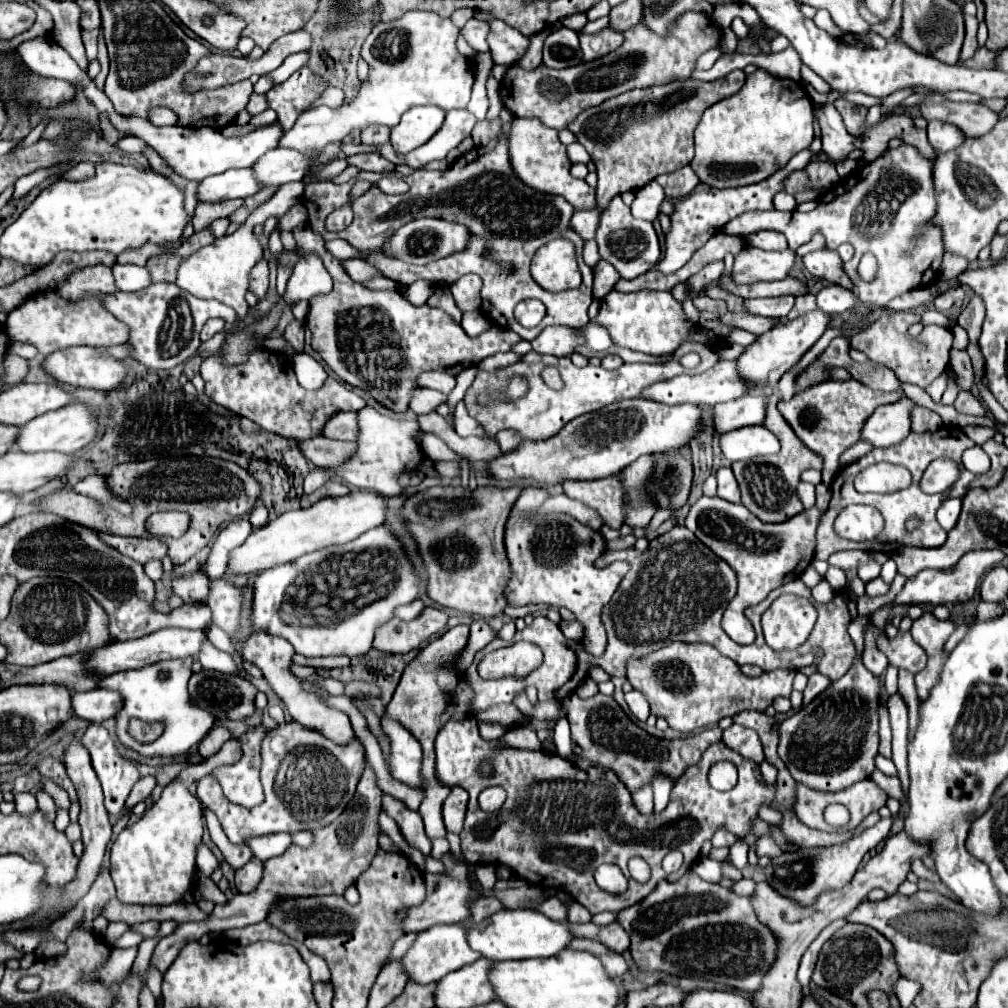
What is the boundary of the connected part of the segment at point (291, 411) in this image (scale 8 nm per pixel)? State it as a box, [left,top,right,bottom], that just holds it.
[200,348,366,442]

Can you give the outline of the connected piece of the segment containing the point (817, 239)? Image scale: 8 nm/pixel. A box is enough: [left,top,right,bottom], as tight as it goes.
[796,234,826,256]

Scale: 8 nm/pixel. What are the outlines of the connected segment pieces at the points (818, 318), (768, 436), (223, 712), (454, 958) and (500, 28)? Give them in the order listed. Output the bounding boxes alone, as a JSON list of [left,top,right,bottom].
[[738,308,832,386],[720,426,780,462],[188,670,258,722],[402,920,478,984],[488,20,530,66]]

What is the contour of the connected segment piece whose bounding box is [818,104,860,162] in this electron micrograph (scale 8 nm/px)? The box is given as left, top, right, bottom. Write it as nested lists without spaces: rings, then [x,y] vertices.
[[[824,104],[820,108],[818,122],[822,128],[822,152],[828,160],[838,162],[846,158],[852,150],[860,148],[860,140],[846,132],[844,122],[834,104]]]

